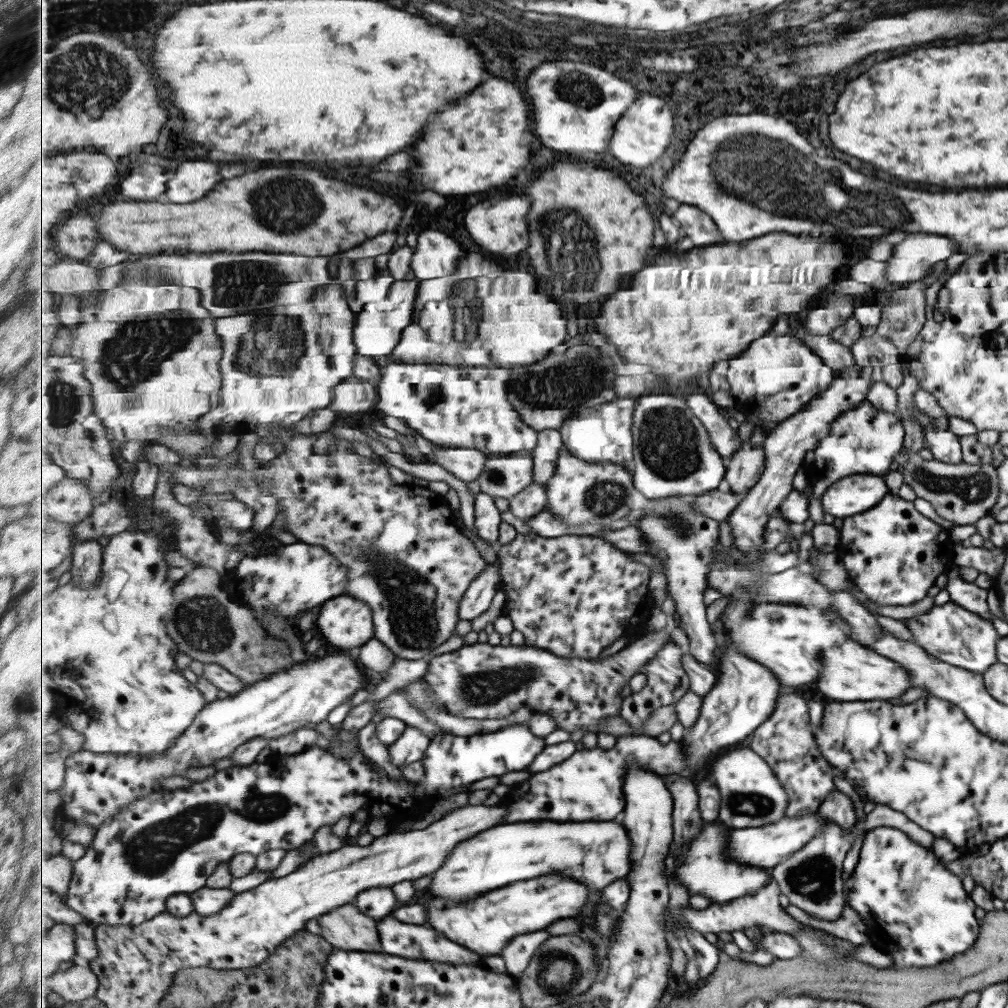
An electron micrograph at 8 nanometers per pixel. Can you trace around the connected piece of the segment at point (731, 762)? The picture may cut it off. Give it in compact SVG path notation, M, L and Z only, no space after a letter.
M750 747L715 760L715 772L711 772L711 776L723 794L719 820L726 826L733 829L761 828L787 816L789 793L770 764Z

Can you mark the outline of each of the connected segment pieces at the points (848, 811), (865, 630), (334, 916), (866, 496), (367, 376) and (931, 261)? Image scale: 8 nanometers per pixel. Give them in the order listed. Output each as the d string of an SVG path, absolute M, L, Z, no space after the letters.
M839 790L831 791L831 794L827 795L817 811L819 816L837 823L845 831L845 834L849 835L851 826L855 823L855 810L853 810L853 802L849 796L839 792Z
M835 591L835 594L831 592L831 595L837 614L851 627L850 636L853 636L856 643L867 646L881 637L881 626L877 626L874 616L853 599L853 595L847 591Z
M356 902L335 908L319 916L321 936L337 949L359 952L383 952L377 920L365 916Z
M853 474L828 486L821 493L819 502L825 514L845 518L872 508L887 493L888 488L883 477Z
M419 278L396 280L386 299L363 306L361 312L356 315L354 343L358 348L358 354L355 357L354 377L375 385L379 384L380 366L376 358L389 356L399 344L405 328L413 321L415 304L419 296L419 283Z
M907 234L901 242L897 242L891 248L891 256L884 262L884 278L891 282L893 287L904 286L907 283L923 280L937 266L941 267L943 262L951 256L952 251L958 252L955 242L943 238L943 236L935 236L935 234Z

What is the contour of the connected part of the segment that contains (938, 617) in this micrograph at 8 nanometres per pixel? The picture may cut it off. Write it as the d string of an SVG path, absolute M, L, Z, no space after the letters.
M951 600L941 605L933 605L922 614L902 623L913 636L917 646L947 664L982 675L987 668L996 663L995 648L999 636L991 622L983 620L975 612L961 608Z

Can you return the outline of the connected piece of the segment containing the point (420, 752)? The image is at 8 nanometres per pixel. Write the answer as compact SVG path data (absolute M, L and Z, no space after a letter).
M407 727L405 733L389 747L393 763L397 767L421 761L430 748L431 740L421 730Z

